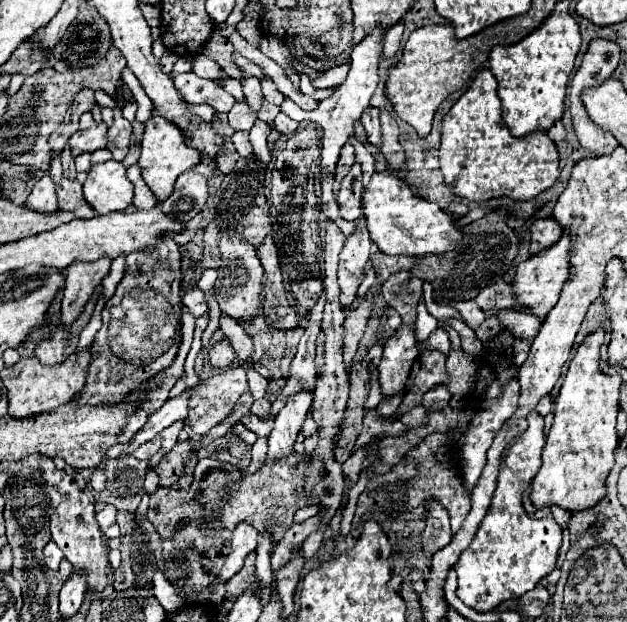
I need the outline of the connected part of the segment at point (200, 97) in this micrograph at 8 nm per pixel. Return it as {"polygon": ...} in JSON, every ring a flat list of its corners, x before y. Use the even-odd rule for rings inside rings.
{"polygon":[[193,71,175,75,173,83,187,103,209,103,219,113,229,113,235,105,233,95,229,95,223,87,215,85,213,81,197,77]]}

